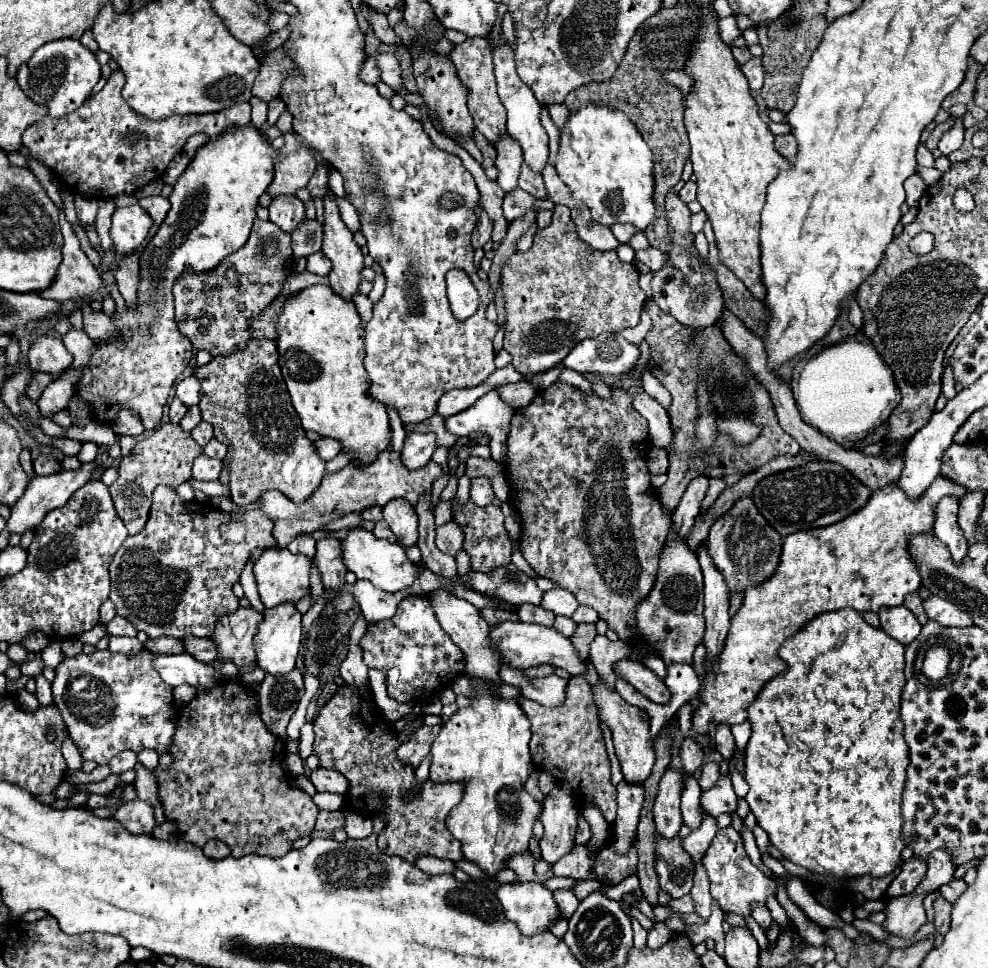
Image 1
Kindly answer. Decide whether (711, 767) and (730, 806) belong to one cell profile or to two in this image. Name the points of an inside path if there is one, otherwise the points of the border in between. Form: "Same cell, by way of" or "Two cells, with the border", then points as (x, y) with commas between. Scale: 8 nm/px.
Two cells, with the border (703, 791), (710, 790), (710, 788), (713, 788), (721, 775)

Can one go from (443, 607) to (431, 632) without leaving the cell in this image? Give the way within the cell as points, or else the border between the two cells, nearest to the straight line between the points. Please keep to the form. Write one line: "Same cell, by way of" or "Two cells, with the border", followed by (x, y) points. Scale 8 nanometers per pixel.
Two cells, with the border (426, 596), (430, 601), (431, 607), (434, 609), (434, 614), (440, 626), (450, 636), (452, 642), (457, 644), (457, 647), (465, 654), (465, 674)

